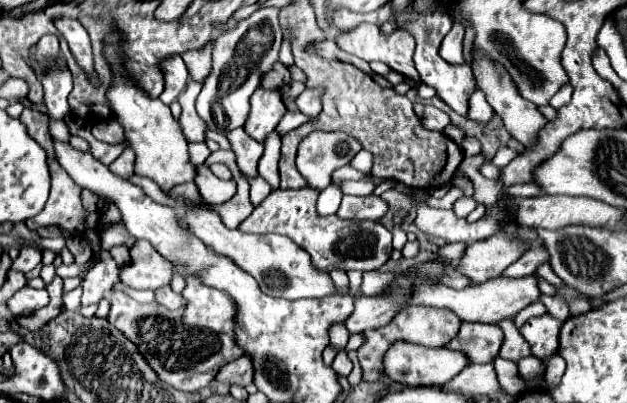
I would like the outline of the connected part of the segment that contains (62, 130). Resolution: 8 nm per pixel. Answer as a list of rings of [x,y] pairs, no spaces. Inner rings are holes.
[[[51,120],[51,136],[57,138],[57,140],[61,140],[61,142],[67,142],[69,136],[71,136],[71,132],[69,132],[69,128],[65,126],[63,120],[61,120],[61,122],[53,122],[53,120]]]

